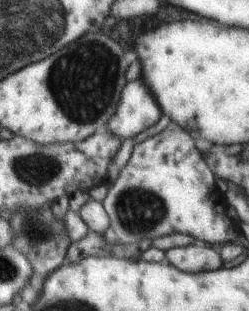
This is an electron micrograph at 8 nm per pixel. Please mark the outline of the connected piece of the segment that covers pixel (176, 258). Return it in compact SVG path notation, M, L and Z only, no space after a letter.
M202 242L188 247L173 247L166 252L166 260L171 266L187 273L219 269L223 265L219 253Z

